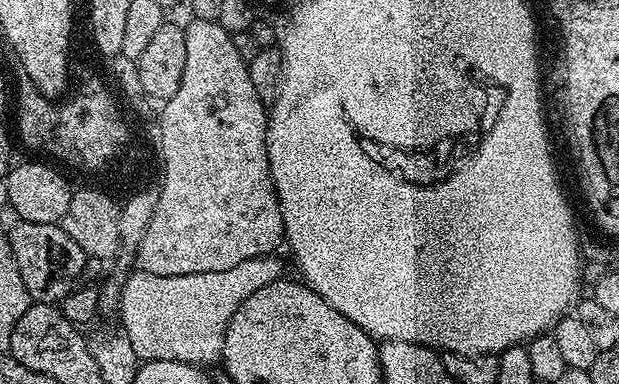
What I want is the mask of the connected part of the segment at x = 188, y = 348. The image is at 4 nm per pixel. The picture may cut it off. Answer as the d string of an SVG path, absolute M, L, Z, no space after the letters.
M276 254L251 257L247 261L239 261L231 269L219 270L216 273L195 273L181 275L163 275L132 272L132 276L122 284L119 300L119 312L123 317L123 333L127 337L137 358L142 362L151 360L179 360L194 365L209 365L205 363L218 362L226 340L226 329L235 309L251 293L257 292L271 281L282 278L285 267L277 260Z

